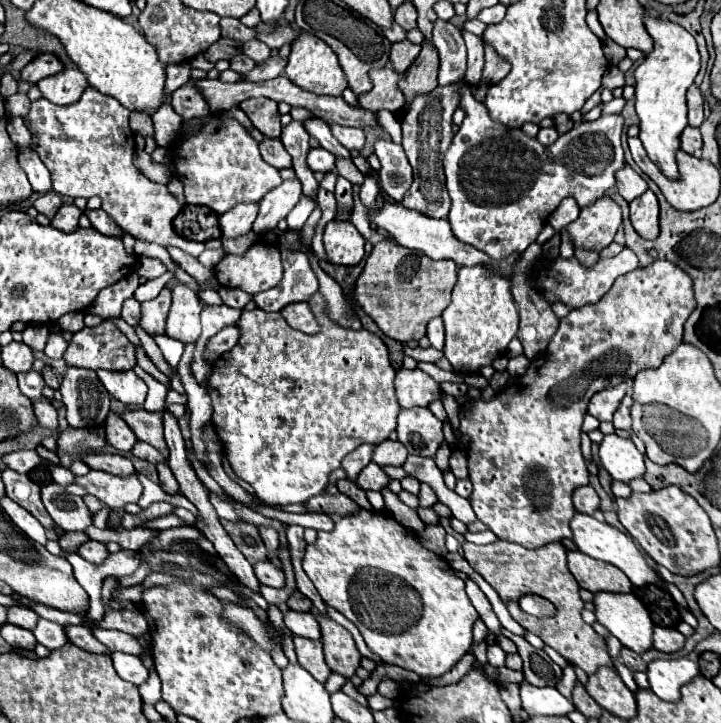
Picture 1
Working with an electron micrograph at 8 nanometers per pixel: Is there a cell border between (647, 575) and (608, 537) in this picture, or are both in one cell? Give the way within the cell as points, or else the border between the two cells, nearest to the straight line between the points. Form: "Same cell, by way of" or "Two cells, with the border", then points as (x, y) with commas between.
Same cell, by way of (625, 557)

